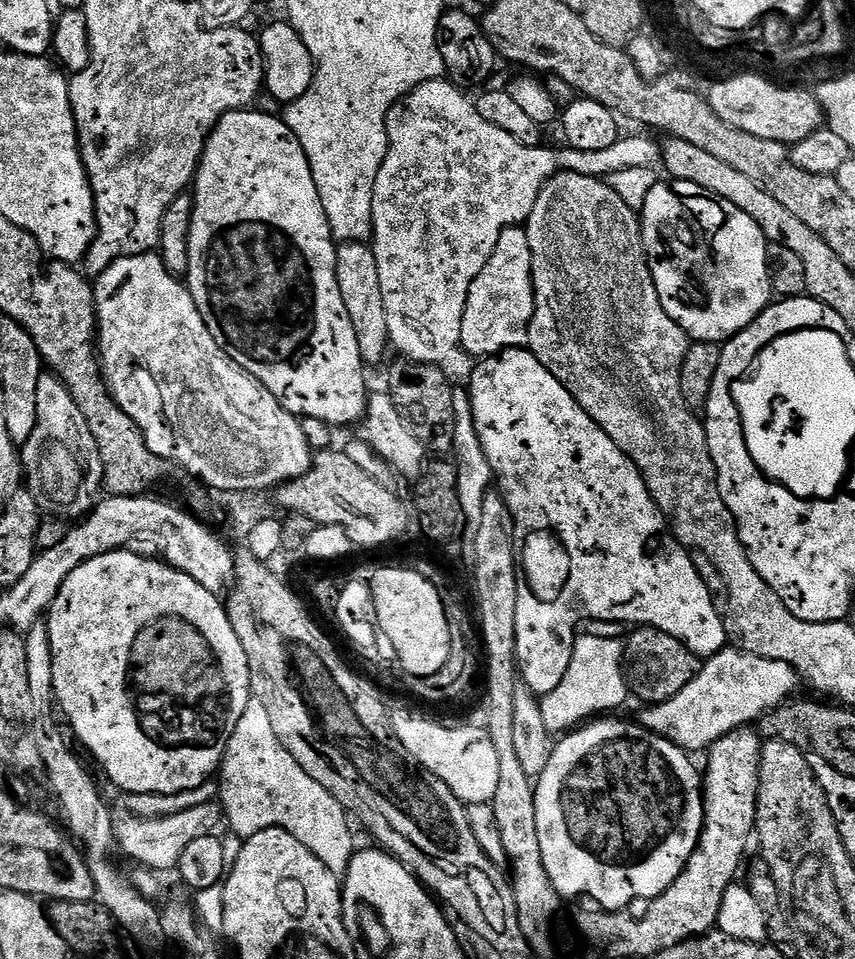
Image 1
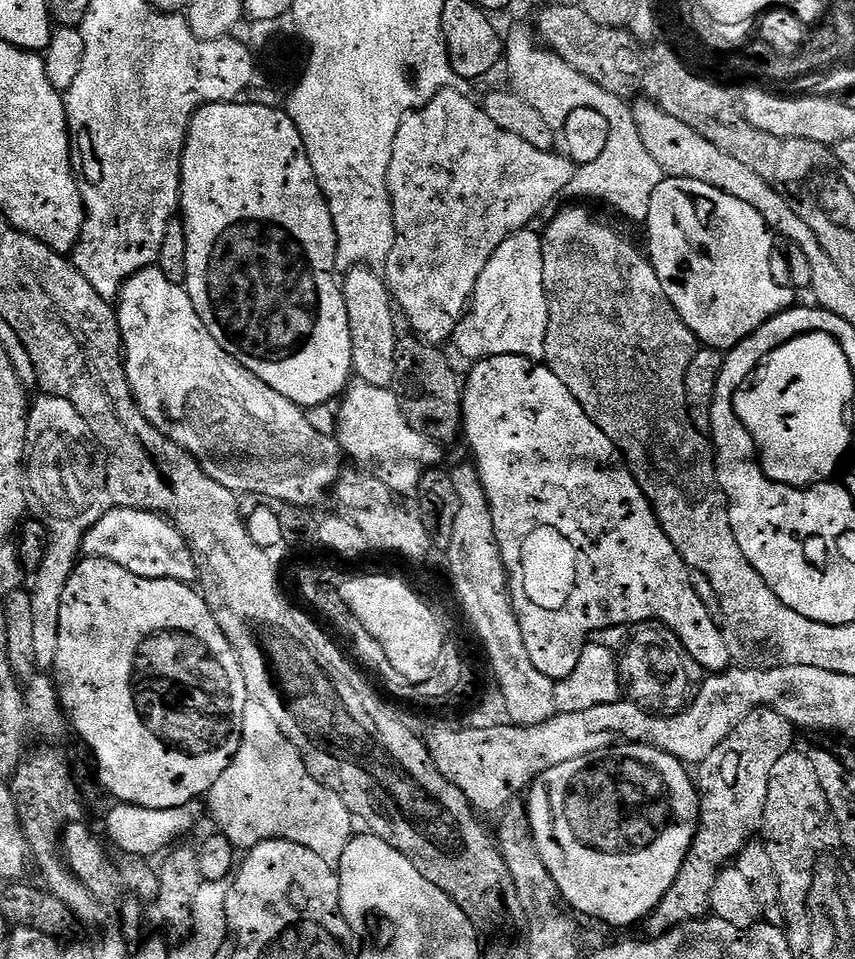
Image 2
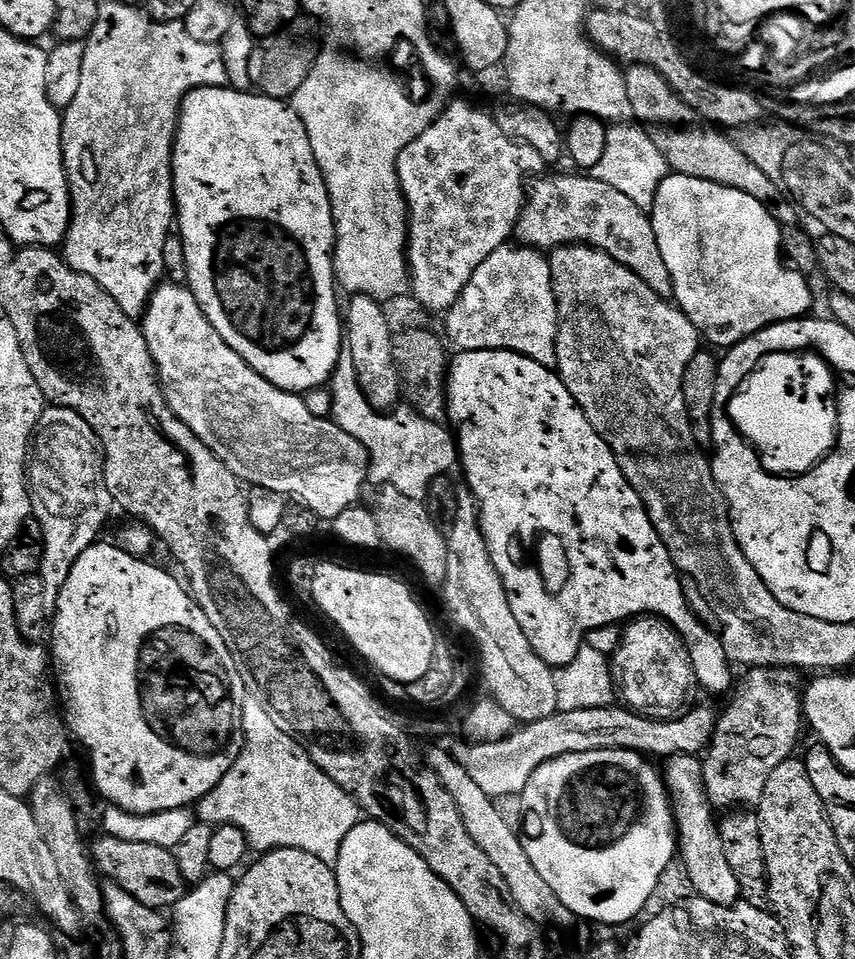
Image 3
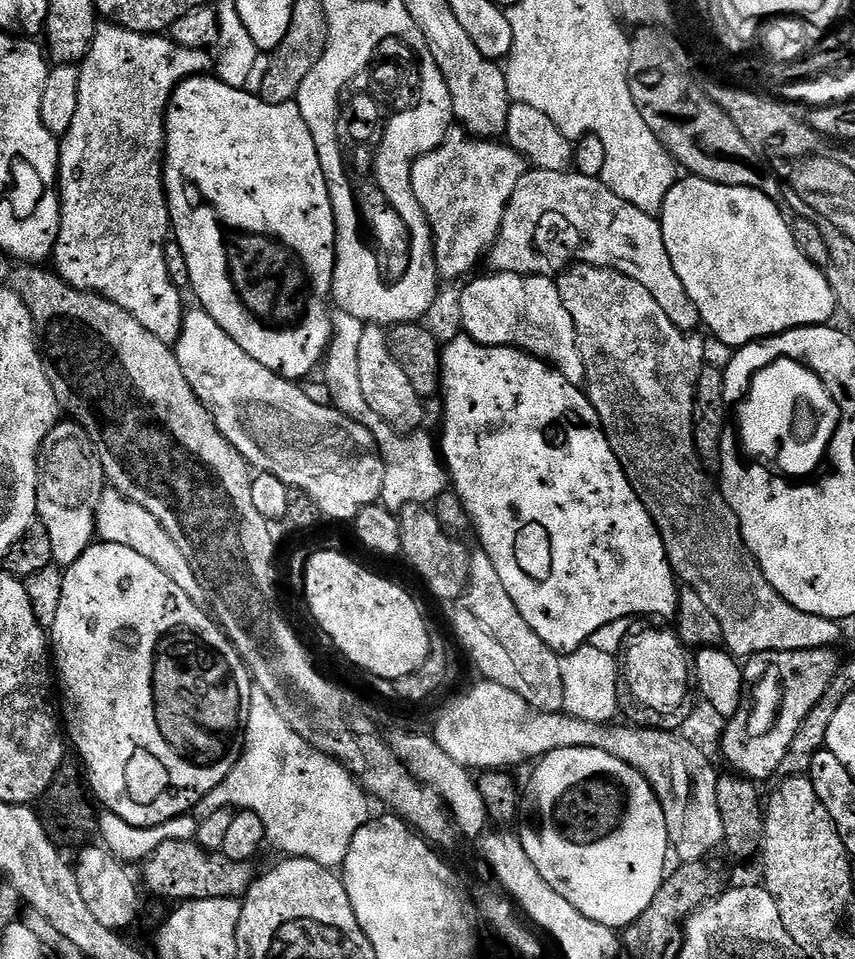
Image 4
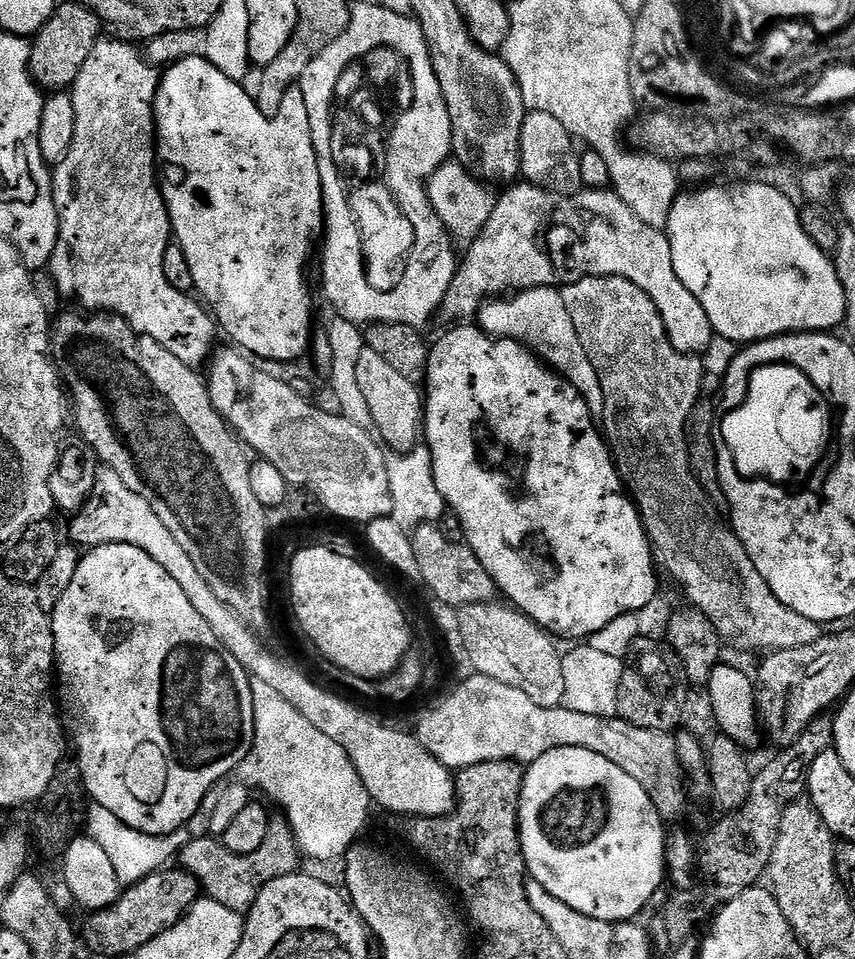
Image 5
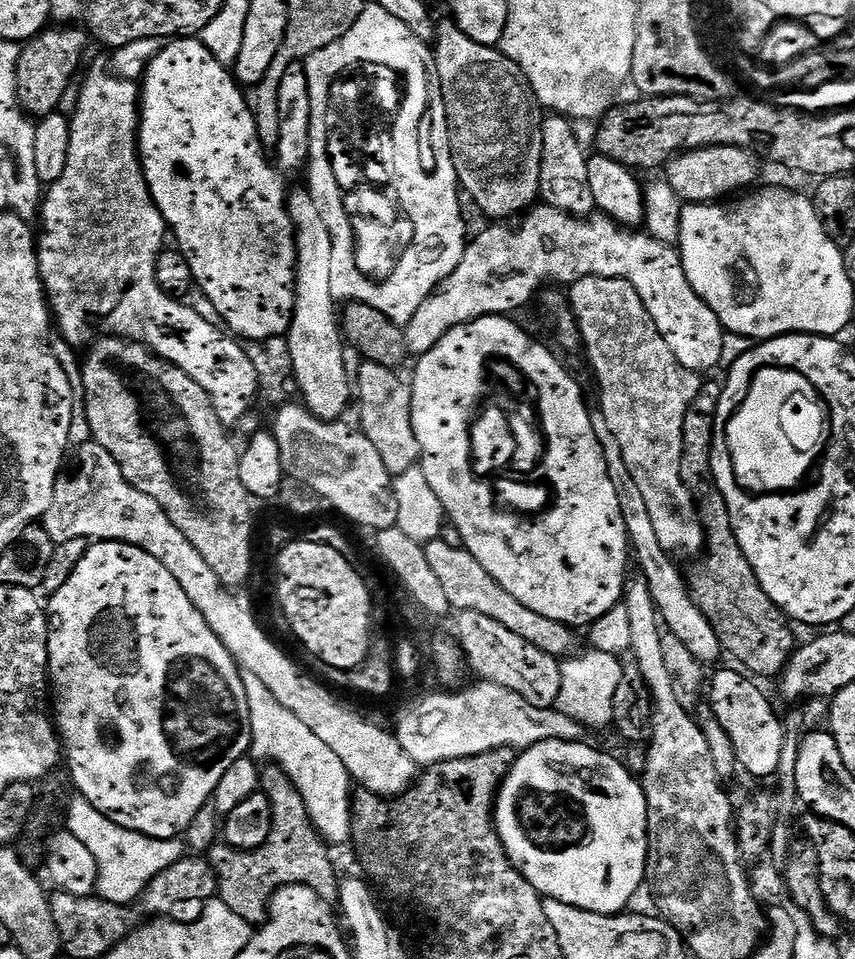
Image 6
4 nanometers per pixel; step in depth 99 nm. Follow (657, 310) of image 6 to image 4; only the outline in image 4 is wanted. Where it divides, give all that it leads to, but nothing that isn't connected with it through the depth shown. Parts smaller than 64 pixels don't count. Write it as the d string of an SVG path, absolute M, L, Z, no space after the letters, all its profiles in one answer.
M541 168L525 170L522 178L518 178L518 186L514 186L514 194L510 194L502 226L490 249L490 260L491 256L493 264L491 267L496 272L513 272L526 276L555 278L575 263L615 268L616 271L626 274L626 278L642 282L642 286L646 286L646 290L654 294L654 302L658 302L658 306L666 310L666 318L670 318L670 322L674 322L674 326L678 326L683 332L695 333L702 324L694 302L686 294L686 286L682 286L682 278L678 278L670 262L659 219L638 210L638 206L630 206L630 202L618 198L614 190L610 190L603 180L595 176L583 176L575 170L567 172Z

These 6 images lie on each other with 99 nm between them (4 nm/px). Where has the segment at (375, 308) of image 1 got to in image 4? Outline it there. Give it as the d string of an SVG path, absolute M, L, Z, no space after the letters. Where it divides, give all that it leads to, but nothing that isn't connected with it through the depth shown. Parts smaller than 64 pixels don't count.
M365 324L358 342L358 366L355 383L360 384L360 396L364 404L380 420L393 424L400 434L411 434L421 427L424 420L425 401L416 393L406 370L398 366L394 354L388 349L388 332L381 325Z

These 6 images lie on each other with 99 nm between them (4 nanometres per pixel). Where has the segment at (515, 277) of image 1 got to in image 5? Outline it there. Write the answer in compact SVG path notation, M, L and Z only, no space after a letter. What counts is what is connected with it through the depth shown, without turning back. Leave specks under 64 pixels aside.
M534 287L515 293L512 297L492 298L485 301L477 311L476 322L480 330L493 339L512 340L523 345L572 388L583 394L590 406L593 420L604 419L604 402L597 371L582 346L574 327L573 318L566 310L563 293L557 288Z

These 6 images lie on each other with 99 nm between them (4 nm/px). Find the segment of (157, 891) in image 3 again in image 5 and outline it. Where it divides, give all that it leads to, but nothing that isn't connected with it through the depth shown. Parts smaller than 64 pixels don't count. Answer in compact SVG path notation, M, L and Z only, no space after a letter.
M273 819L268 825L266 839L262 846L254 850L254 854L234 854L223 843L212 838L204 840L189 839L178 853L178 864L183 871L194 877L202 889L203 895L214 902L222 902L230 910L244 914L251 908L256 895L272 880L279 876L291 876L302 861L302 853L296 847L296 840L292 837L292 829L286 820Z

